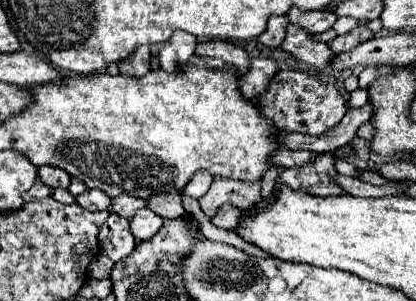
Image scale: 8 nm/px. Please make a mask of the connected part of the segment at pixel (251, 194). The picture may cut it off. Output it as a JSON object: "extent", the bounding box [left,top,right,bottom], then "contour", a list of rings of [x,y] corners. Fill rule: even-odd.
{"extent":[200,177,260,217],"contour":[[[218,177],[208,193],[200,199],[202,211],[210,217],[216,213],[216,209],[222,203],[232,203],[240,209],[250,209],[254,201],[260,201],[260,181],[254,183],[242,183],[242,181],[232,181],[232,179],[222,179]]]}

